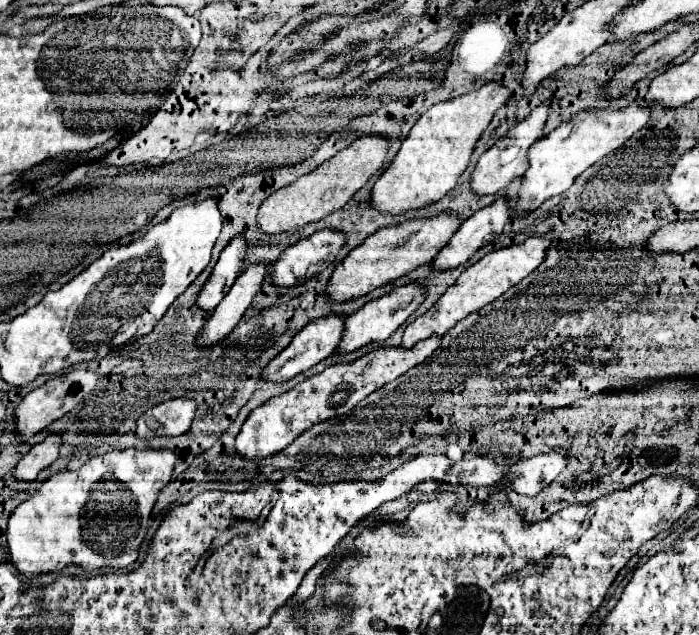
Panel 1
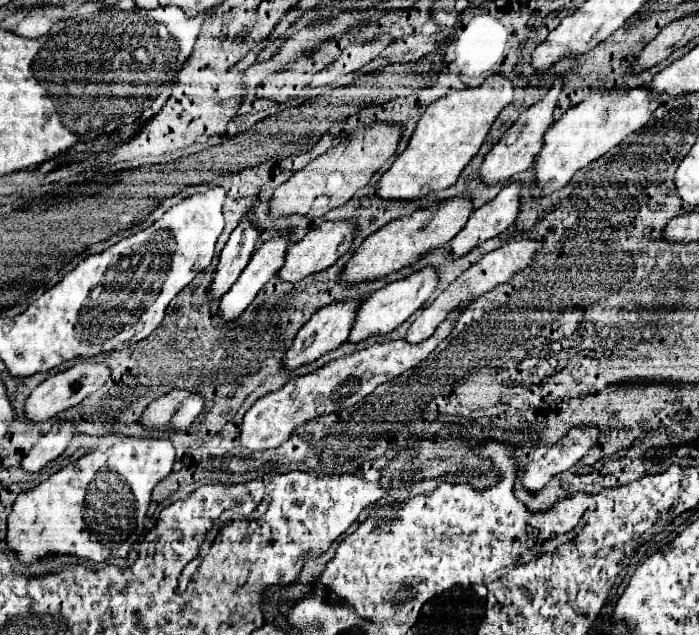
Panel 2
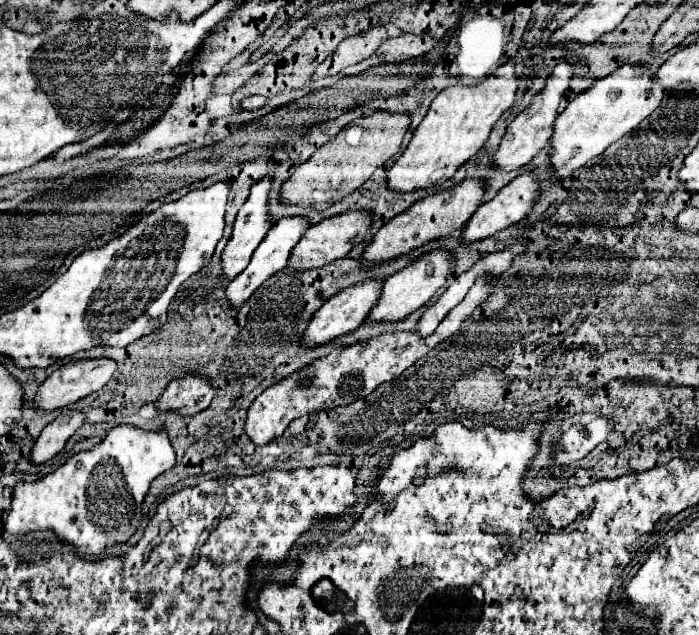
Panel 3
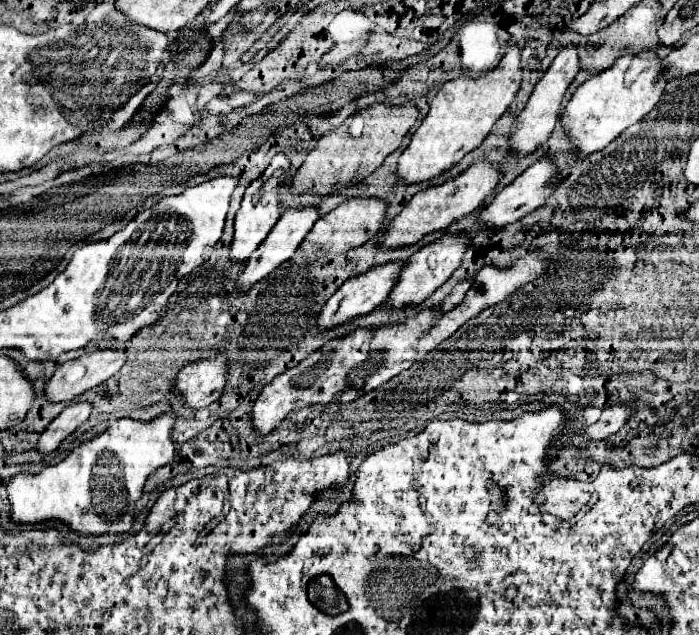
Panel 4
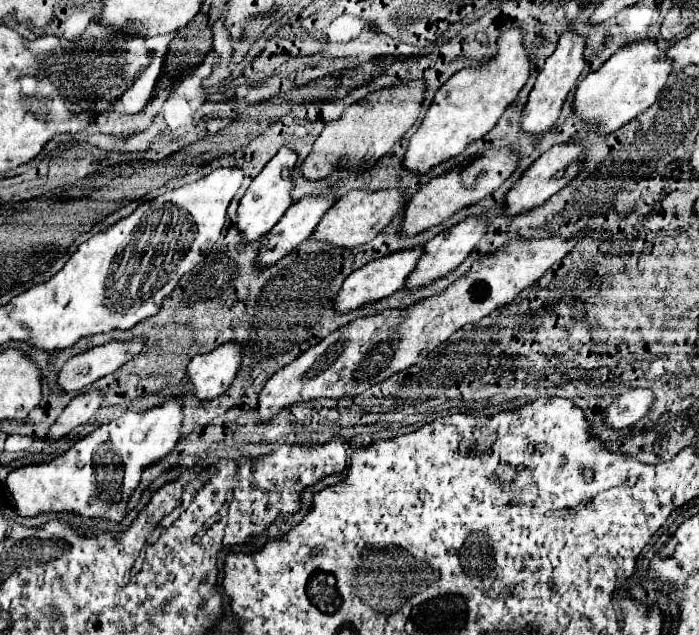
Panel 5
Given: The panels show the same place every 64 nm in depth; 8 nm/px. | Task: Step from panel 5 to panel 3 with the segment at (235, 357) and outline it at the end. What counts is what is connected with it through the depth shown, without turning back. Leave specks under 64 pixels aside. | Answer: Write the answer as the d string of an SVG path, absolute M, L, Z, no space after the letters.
M188 374L184 378L172 380L164 394L154 402L156 412L178 412L180 416L194 416L210 406L216 388L210 386L200 374Z

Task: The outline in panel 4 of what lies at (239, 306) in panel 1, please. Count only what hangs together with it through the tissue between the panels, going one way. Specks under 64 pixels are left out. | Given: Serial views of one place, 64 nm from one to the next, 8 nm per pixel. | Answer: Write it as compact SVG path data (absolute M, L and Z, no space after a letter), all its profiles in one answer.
M292 208L292 210L284 210L282 216L280 216L280 220L276 222L276 226L270 230L270 234L264 238L264 242L256 248L256 252L250 256L244 272L240 272L240 280L236 280L236 292L246 292L248 288L252 288L252 284L256 284L258 280L266 278L280 264L284 264L286 260L290 260L294 256L294 252L298 250L298 246L302 244L304 236L312 230L312 226L314 226L316 220L318 220L318 210L316 208Z

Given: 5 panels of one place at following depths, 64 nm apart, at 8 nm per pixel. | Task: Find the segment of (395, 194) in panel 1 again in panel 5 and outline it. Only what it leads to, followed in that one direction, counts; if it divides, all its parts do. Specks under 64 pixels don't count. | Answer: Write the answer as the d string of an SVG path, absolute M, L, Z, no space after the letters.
M506 30L498 38L498 56L480 68L456 72L434 96L420 128L412 134L402 166L414 174L428 174L434 166L456 158L468 144L494 128L502 112L516 100L528 80L530 60L522 46L522 30Z

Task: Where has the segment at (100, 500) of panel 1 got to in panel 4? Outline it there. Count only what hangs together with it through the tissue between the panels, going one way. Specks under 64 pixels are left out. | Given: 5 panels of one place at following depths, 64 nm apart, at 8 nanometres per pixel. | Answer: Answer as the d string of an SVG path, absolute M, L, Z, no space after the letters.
M162 414L150 422L130 418L114 420L104 434L80 444L66 460L40 474L18 474L8 484L10 504L14 500L12 524L44 524L62 522L76 534L124 534L130 532L136 520L136 502L148 476L174 462L174 446L170 432L174 426L172 414Z

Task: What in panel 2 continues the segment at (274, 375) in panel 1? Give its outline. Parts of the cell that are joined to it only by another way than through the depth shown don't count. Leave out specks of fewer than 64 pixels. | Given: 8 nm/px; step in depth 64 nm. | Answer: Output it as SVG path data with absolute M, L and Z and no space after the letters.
M352 300L352 302L338 302L338 304L330 304L322 310L318 310L306 324L304 328L300 328L300 332L296 334L290 350L284 354L282 358L282 366L286 370L296 370L300 366L306 366L306 364L312 364L314 360L318 360L320 356L328 354L330 350L336 350L350 334L350 328L354 324L354 318L356 318L356 312L360 308L360 300Z

